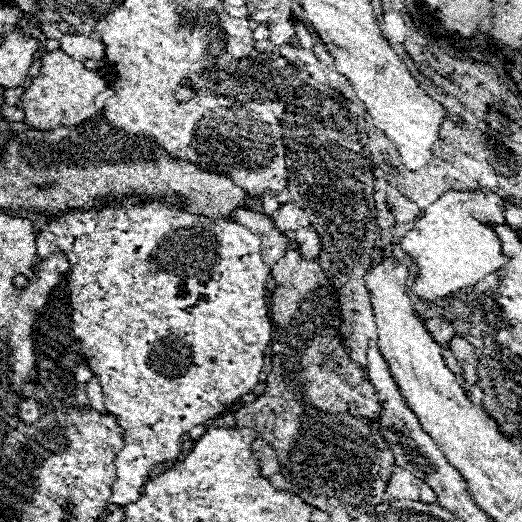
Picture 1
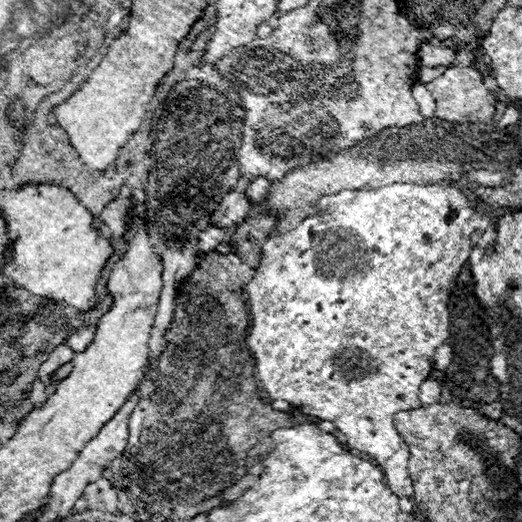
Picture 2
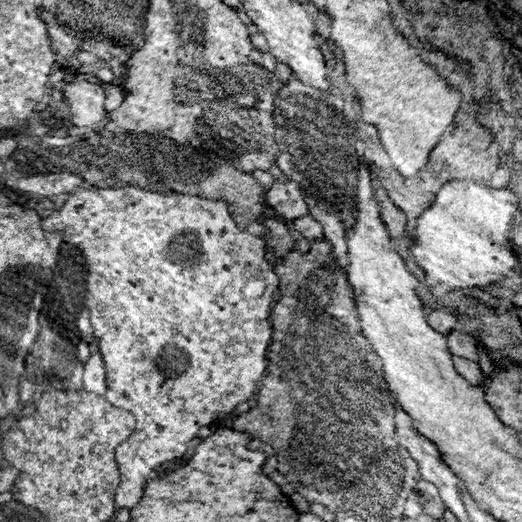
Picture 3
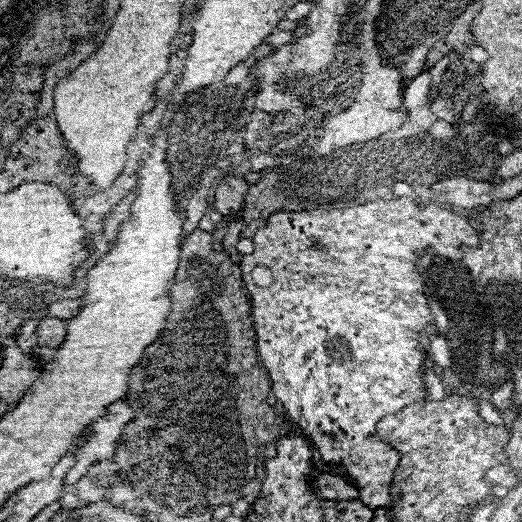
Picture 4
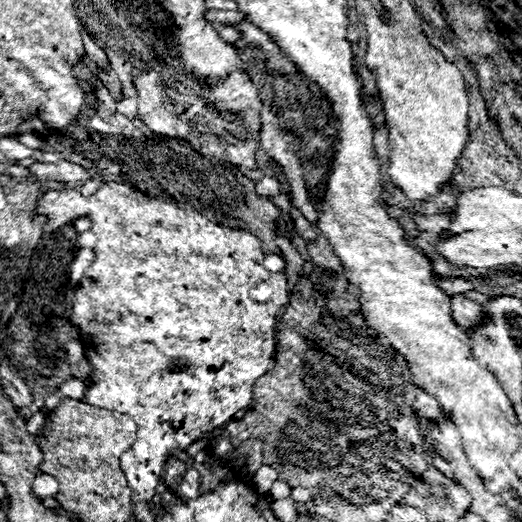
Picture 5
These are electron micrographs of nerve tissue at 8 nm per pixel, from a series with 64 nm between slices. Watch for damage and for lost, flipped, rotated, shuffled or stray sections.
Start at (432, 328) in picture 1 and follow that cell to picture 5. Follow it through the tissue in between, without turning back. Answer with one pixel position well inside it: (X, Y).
(452, 286)

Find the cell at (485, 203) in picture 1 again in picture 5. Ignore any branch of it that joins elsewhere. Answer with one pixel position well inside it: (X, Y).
(494, 234)

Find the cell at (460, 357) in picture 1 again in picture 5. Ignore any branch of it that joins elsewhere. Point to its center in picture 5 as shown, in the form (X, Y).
(466, 312)

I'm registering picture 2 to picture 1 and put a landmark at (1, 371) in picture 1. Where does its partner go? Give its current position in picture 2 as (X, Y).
(519, 381)

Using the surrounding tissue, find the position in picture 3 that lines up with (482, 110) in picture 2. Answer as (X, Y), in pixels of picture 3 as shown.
(54, 121)

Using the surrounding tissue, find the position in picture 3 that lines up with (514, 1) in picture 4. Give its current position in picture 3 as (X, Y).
(23, 29)

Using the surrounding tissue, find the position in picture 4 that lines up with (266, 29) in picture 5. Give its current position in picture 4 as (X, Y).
(261, 36)

